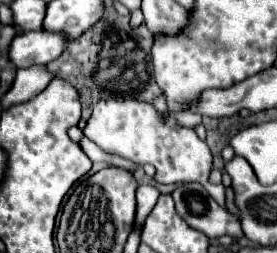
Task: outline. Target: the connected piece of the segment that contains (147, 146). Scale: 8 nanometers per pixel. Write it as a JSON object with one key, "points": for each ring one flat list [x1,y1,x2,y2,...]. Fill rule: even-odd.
{"points":[[108,98,94,106,92,118,88,120,84,134,98,144,104,152,126,158,134,164,152,164,156,168,154,180,158,184,178,184,178,182,200,182,210,196,226,208,226,196,222,184,210,184,208,176,212,170,212,154,204,140,196,136,192,128,178,126,172,118,162,120,160,114,144,102]]}

